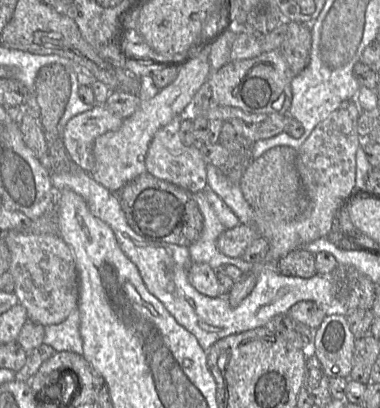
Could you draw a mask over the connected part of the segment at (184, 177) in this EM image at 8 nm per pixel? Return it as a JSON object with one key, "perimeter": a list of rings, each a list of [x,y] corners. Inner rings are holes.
{"perimeter":[[[183,116],[175,117],[155,133],[146,155],[146,171],[160,180],[172,183],[195,194],[207,189],[206,163],[200,150],[194,146],[185,146],[181,142],[179,130],[182,118]]]}

